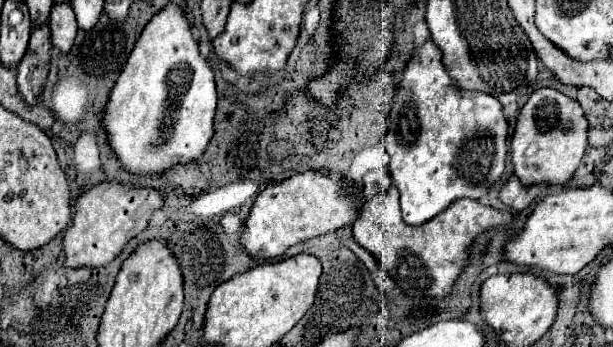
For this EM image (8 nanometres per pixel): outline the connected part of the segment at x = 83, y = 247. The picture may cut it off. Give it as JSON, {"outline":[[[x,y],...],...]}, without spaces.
{"outline":[[[115,180],[95,184],[75,202],[73,226],[67,230],[63,238],[65,262],[69,264],[69,268],[109,264],[133,236],[147,228],[151,214],[159,210],[163,202],[165,202],[163,194],[153,188],[125,186]]]}

